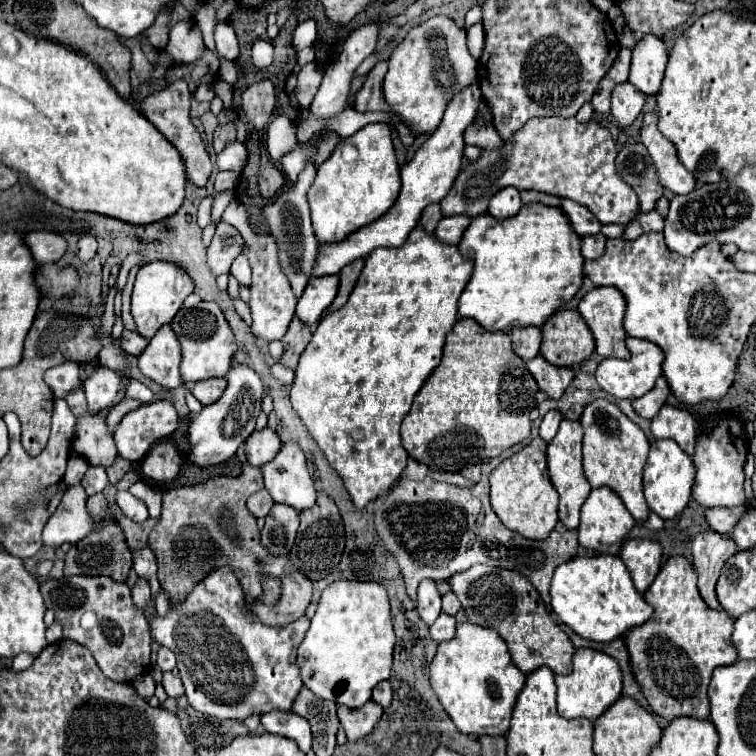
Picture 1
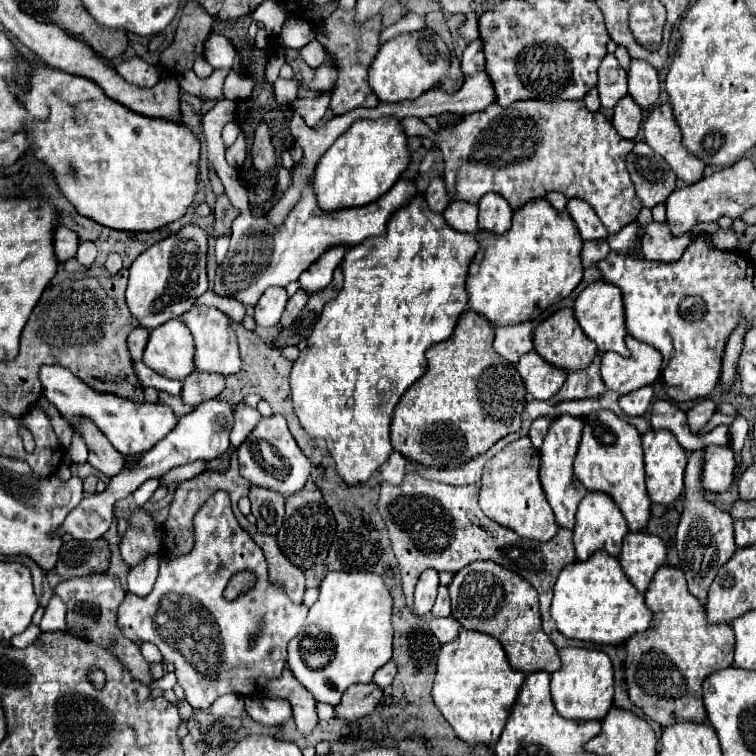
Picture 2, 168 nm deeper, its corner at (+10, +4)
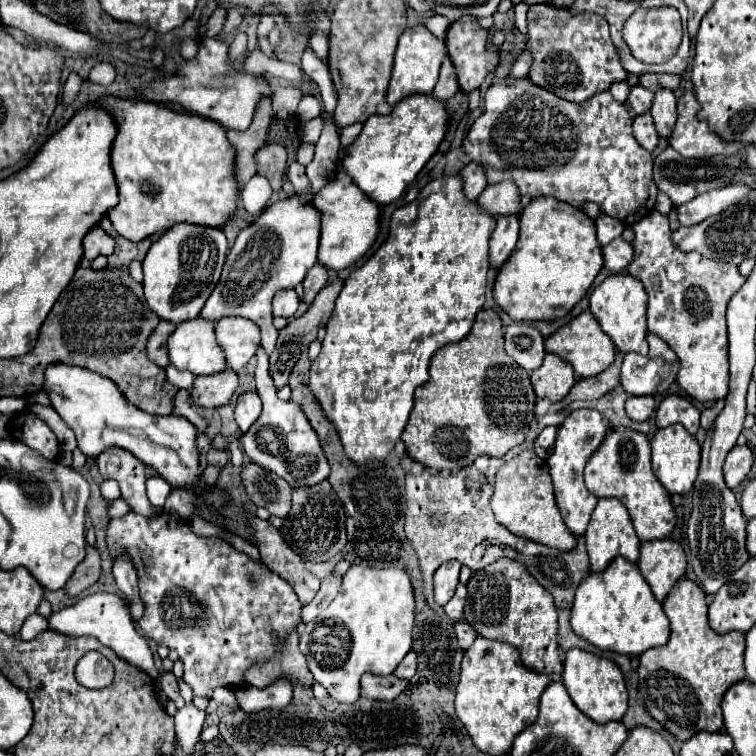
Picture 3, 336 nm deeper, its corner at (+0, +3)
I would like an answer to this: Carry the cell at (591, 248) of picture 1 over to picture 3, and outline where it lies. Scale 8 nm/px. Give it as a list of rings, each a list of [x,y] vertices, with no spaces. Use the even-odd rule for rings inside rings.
[[[616,238],[602,248],[602,256],[604,256],[604,268],[612,272],[624,270],[632,258],[632,244],[624,242],[622,238]]]

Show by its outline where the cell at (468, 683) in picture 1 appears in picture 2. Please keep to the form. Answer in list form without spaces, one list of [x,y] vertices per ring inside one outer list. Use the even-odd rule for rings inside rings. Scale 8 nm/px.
[[[462,629],[456,641],[446,643],[438,653],[434,681],[434,703],[452,725],[456,735],[468,745],[494,745],[504,729],[504,721],[516,703],[524,673],[508,665],[508,657],[494,637],[480,631]]]

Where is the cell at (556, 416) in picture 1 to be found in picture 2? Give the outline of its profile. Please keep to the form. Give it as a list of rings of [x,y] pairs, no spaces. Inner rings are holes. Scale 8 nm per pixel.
[[[538,417],[538,419],[532,421],[532,427],[530,427],[528,437],[530,437],[530,441],[532,441],[532,445],[534,445],[536,449],[542,447],[542,439],[544,439],[544,435],[546,435],[546,431],[548,431],[548,425],[550,425],[550,421],[548,421],[546,417]]]

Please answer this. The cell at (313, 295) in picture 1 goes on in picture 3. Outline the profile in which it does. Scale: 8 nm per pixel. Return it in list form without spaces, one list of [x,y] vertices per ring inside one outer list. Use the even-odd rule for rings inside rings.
[[[340,168],[334,174],[334,182],[330,182],[330,186],[324,186],[314,202],[322,210],[322,220],[324,220],[318,264],[322,264],[326,270],[340,272],[352,266],[358,258],[362,258],[376,240],[378,204],[370,202],[366,194],[362,194],[354,184],[350,184],[350,178],[346,178]]]

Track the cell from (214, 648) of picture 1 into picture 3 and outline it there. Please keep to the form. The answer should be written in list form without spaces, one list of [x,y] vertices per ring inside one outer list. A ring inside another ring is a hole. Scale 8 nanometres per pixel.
[[[128,512],[124,518],[112,518],[108,524],[108,548],[114,558],[126,550],[134,562],[140,598],[144,602],[144,614],[136,620],[136,626],[148,640],[166,644],[170,650],[178,652],[184,664],[184,682],[192,688],[194,696],[210,700],[212,692],[220,686],[246,686],[246,670],[254,664],[264,664],[274,658],[274,654],[282,650],[290,632],[302,622],[304,604],[298,600],[288,582],[284,582],[262,562],[238,552],[226,540],[218,536],[196,536],[186,522],[180,524],[168,512],[162,512],[158,518],[142,518],[134,512]],[[272,632],[276,632],[278,638],[272,638]]]

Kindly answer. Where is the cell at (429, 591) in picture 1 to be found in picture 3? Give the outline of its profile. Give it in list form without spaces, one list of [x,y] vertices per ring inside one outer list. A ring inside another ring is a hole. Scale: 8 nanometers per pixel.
[[[444,562],[436,570],[436,574],[434,574],[434,600],[436,600],[436,604],[444,606],[452,598],[456,586],[458,586],[458,574],[460,574],[458,562]]]

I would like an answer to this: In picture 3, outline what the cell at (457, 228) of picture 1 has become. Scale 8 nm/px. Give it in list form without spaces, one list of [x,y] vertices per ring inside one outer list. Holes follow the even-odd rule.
[[[500,182],[498,186],[486,186],[486,190],[476,198],[478,206],[488,216],[500,216],[500,214],[518,214],[518,188],[512,182]]]

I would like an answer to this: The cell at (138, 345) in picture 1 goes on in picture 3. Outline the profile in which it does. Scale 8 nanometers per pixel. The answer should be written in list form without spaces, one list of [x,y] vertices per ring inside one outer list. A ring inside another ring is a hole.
[[[160,320],[158,326],[154,328],[154,332],[150,334],[148,344],[146,344],[146,354],[148,354],[150,362],[154,362],[160,368],[166,368],[168,366],[166,338],[168,338],[170,330],[174,330],[174,324],[172,322],[166,322],[166,320]]]

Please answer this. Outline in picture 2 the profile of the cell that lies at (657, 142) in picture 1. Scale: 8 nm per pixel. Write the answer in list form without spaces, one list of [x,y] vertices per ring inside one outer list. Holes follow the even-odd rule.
[[[670,103],[656,107],[656,111],[650,111],[648,121],[644,123],[644,137],[646,143],[670,163],[680,181],[696,183],[702,179],[706,165],[684,149]]]

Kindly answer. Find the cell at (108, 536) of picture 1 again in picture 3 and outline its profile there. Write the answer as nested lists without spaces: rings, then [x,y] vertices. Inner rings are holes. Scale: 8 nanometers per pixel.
[[[88,546],[86,548],[86,558],[78,564],[78,568],[72,574],[72,578],[64,586],[64,590],[70,596],[76,596],[82,590],[90,588],[98,580],[98,576],[100,576],[100,552],[98,552],[96,546]]]

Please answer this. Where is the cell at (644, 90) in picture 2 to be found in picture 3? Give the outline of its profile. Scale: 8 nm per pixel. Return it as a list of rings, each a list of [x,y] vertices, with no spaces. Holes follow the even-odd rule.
[[[658,88],[654,92],[654,102],[650,106],[650,114],[654,118],[658,134],[662,138],[668,138],[670,130],[674,126],[674,118],[676,118],[676,96],[674,96],[674,92],[668,88]]]

